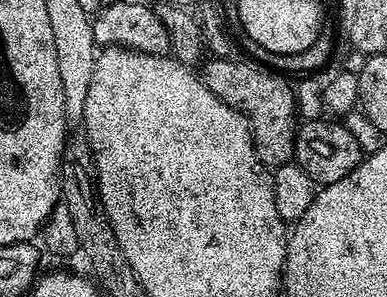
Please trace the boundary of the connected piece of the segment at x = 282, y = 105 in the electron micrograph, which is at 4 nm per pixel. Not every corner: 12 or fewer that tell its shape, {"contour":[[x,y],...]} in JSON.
{"contour":[[212,58],[206,88],[244,115],[261,162],[293,161],[296,94],[259,61]]}

